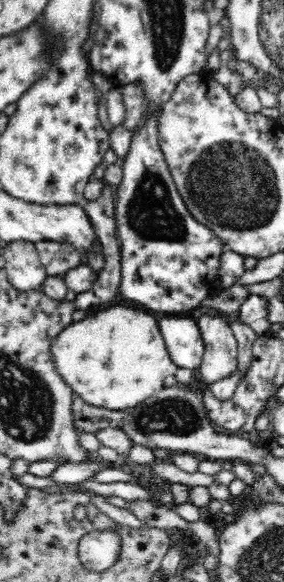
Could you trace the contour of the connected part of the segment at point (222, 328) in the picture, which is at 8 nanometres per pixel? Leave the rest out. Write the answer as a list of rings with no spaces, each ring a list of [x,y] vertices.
[[[198,312],[196,320],[204,338],[204,356],[197,376],[210,385],[231,374],[238,366],[238,343],[230,319],[222,314]]]

